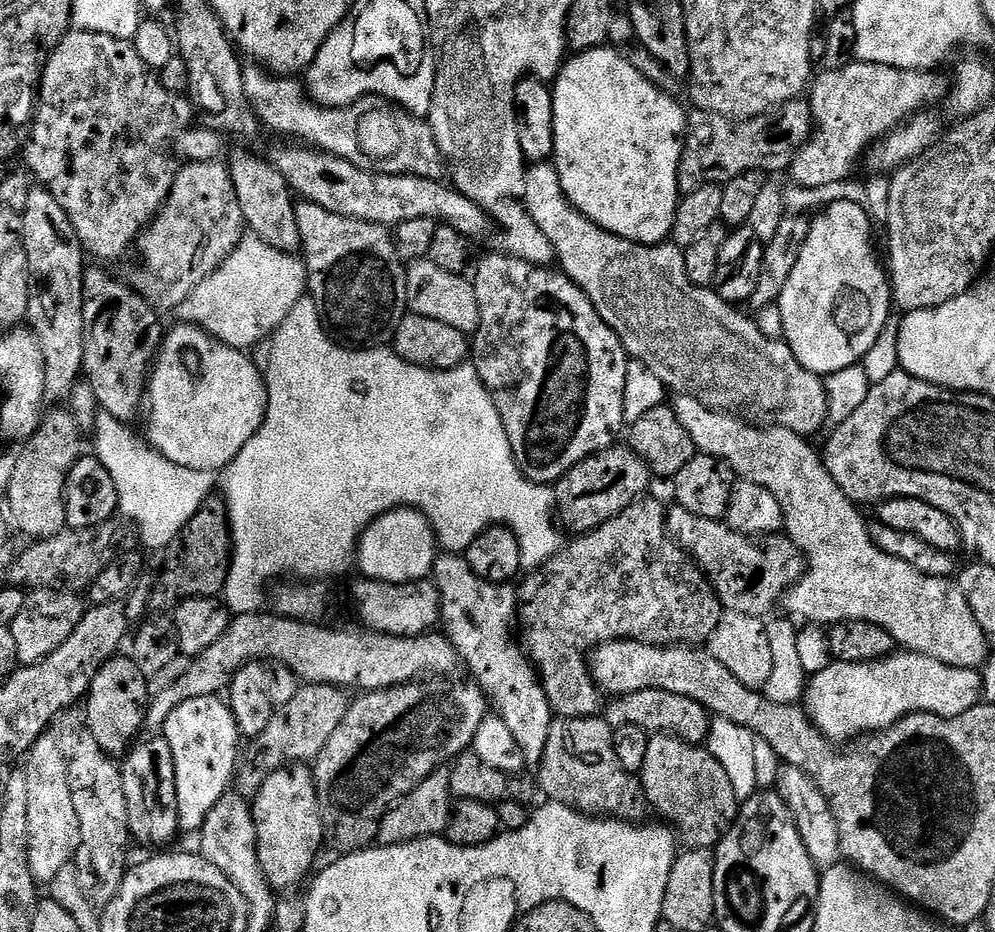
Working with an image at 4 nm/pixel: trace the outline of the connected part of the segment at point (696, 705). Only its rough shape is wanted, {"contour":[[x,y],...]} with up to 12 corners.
{"contour":[[666,690],[617,696],[602,718],[703,745],[710,716]]}

